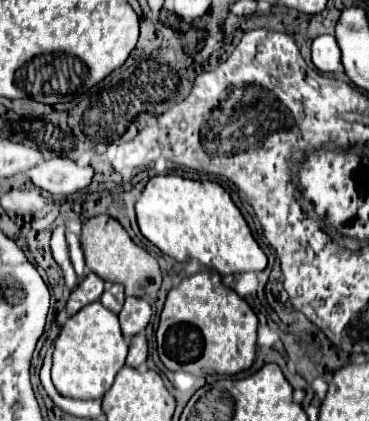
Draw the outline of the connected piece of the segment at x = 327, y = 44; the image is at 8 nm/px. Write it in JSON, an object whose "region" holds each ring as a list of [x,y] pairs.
{"region":[[[317,36],[311,44],[311,56],[315,68],[323,74],[335,74],[341,70],[341,50],[335,36]]]}

